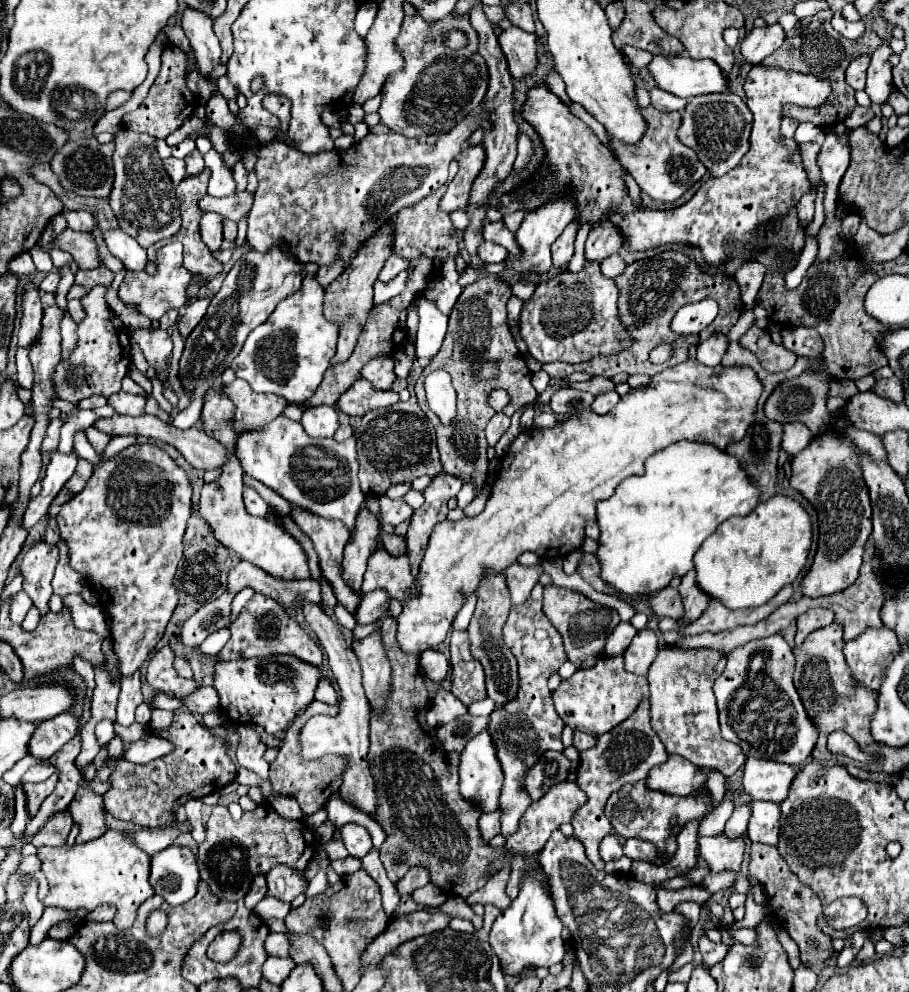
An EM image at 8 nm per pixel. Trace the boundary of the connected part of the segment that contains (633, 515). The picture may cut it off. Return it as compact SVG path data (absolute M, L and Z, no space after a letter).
M678 441L658 451L656 455L646 459L644 475L624 479L612 497L600 501L598 507L598 525L600 525L600 549L598 559L602 565L602 579L610 583L616 591L626 595L648 595L650 591L660 591L668 587L674 575L684 575L694 567L692 559L704 539L712 535L712 531L730 515L744 517L756 509L760 503L760 489L744 471L740 461L714 447L712 443L702 441Z

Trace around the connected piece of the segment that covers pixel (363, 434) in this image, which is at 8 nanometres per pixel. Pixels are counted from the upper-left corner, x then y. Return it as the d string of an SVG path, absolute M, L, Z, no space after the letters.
M416 397L410 401L398 401L392 407L372 411L360 419L356 433L358 439L358 463L360 463L360 487L366 495L382 495L388 487L414 481L416 477L436 477L442 471L442 463L436 449L434 427L420 409Z

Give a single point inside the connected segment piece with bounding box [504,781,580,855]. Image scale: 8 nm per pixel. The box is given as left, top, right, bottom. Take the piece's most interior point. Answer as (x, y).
(558, 805)

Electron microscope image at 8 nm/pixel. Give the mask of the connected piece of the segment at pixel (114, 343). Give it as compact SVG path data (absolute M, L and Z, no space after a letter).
M96 285L84 299L82 307L86 311L86 319L78 323L78 347L70 355L66 363L58 363L54 383L56 395L68 403L78 403L84 397L102 395L110 397L120 391L120 381L128 373L130 367L130 335L122 319L108 307L104 295L104 285Z

